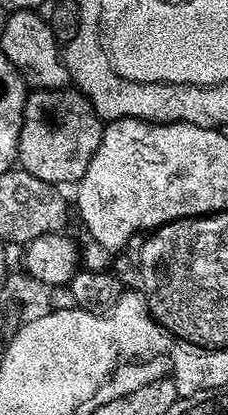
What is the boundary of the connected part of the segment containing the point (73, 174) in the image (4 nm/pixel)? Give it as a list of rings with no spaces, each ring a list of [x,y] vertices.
[[[69,86],[50,90],[30,89],[25,95],[17,141],[20,169],[58,188],[65,188],[68,182],[76,184],[87,172],[87,164],[91,164],[91,156],[95,156],[99,148],[102,129],[102,118],[80,90]]]

